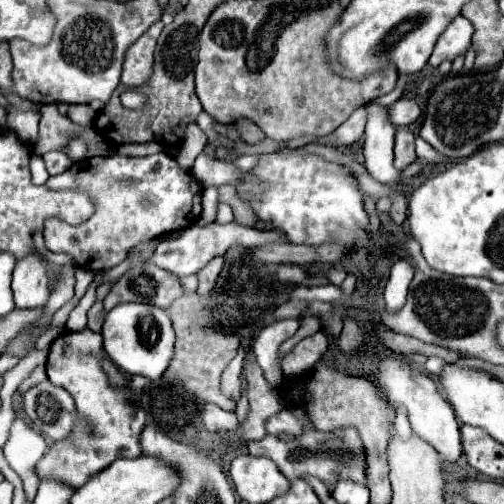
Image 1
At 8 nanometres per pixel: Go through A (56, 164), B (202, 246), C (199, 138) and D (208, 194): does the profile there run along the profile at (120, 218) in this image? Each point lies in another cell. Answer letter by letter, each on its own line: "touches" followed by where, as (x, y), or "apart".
A: touches (63, 171)
B: touches (186, 226)
C: touches (180, 164)
D: touches (201, 202)

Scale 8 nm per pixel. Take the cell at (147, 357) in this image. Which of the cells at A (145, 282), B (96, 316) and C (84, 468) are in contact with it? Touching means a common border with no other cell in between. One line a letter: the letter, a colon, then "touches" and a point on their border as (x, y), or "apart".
A: touches (137, 302)
B: touches (103, 322)
C: touches (102, 344)

